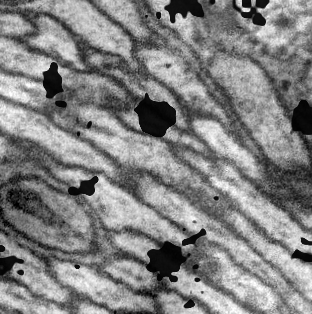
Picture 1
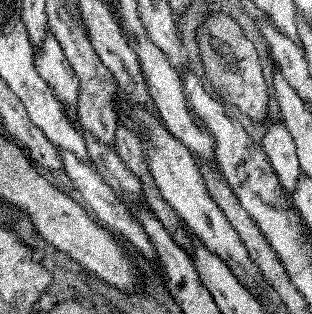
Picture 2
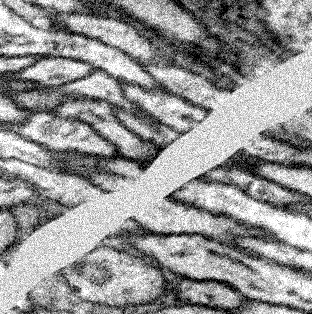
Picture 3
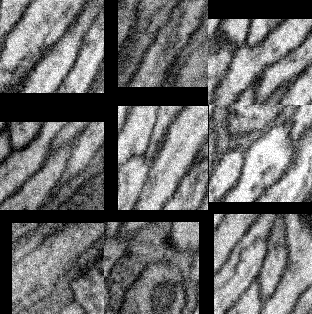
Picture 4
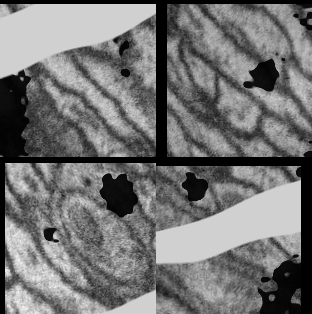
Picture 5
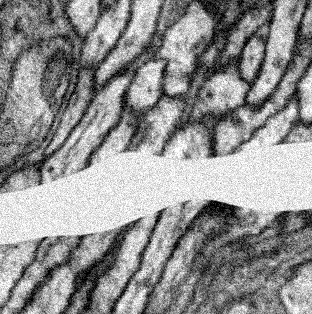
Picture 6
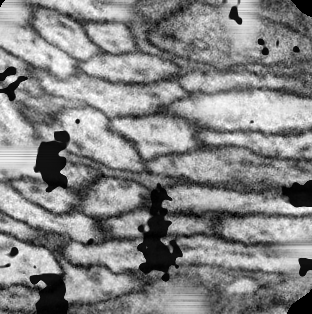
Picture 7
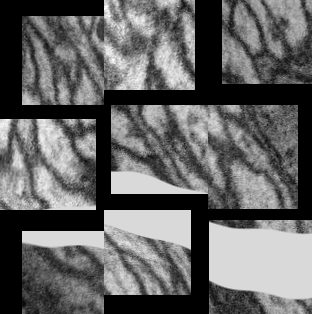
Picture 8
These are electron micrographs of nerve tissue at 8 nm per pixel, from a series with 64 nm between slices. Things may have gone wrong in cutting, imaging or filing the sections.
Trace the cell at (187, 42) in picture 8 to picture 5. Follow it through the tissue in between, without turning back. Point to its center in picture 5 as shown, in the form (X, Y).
(23, 177)

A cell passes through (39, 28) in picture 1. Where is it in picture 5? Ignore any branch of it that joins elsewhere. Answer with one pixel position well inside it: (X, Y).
(241, 113)

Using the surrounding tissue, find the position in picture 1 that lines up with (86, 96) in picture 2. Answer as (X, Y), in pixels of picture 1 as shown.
(97, 85)

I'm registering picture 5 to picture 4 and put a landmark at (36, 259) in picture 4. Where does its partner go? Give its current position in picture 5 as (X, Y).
(241, 286)

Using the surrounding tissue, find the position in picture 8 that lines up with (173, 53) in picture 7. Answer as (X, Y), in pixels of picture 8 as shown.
(265, 78)

